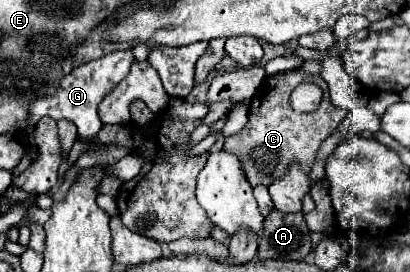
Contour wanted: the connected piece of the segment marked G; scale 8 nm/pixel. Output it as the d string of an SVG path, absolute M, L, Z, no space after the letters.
M113 51L101 59L95 59L95 61L89 61L85 65L79 65L75 67L67 77L63 77L59 83L57 83L57 93L53 97L45 97L45 99L39 99L33 103L33 109L29 109L29 125L35 125L39 117L53 117L55 121L59 119L69 119L77 125L79 129L79 137L95 137L95 133L101 129L101 119L99 119L99 113L97 113L97 107L99 103L103 101L105 95L109 95L123 79L125 75L129 73L129 67L135 63L135 57L129 51Z

